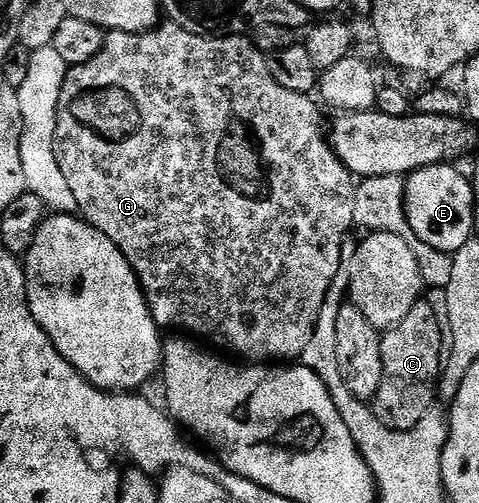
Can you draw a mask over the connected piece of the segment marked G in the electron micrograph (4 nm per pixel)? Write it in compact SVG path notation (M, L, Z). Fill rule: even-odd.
M171 21L161 22L151 31L109 31L98 57L86 61L86 65L68 68L62 97L58 101L58 166L70 184L74 201L78 201L84 222L110 237L110 241L123 251L140 282L157 327L177 327L180 330L177 332L187 333L197 340L209 339L214 346L241 355L236 357L244 361L296 361L311 345L320 310L328 299L328 290L336 274L342 271L340 258L344 255L344 238L348 230L353 230L356 221L358 186L352 172L336 156L320 111L321 104L312 95L293 93L270 77L268 60L251 38L234 34L223 37L195 35Z

